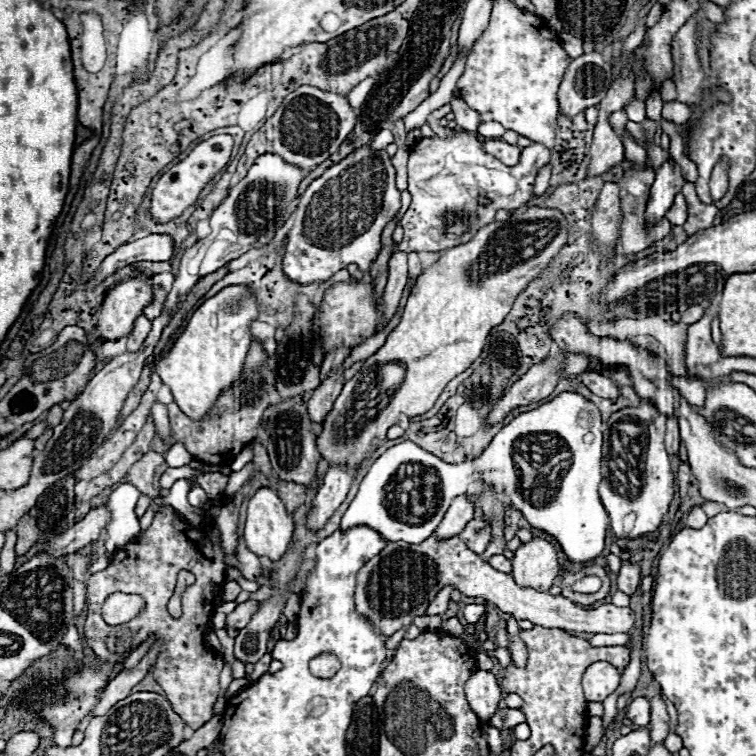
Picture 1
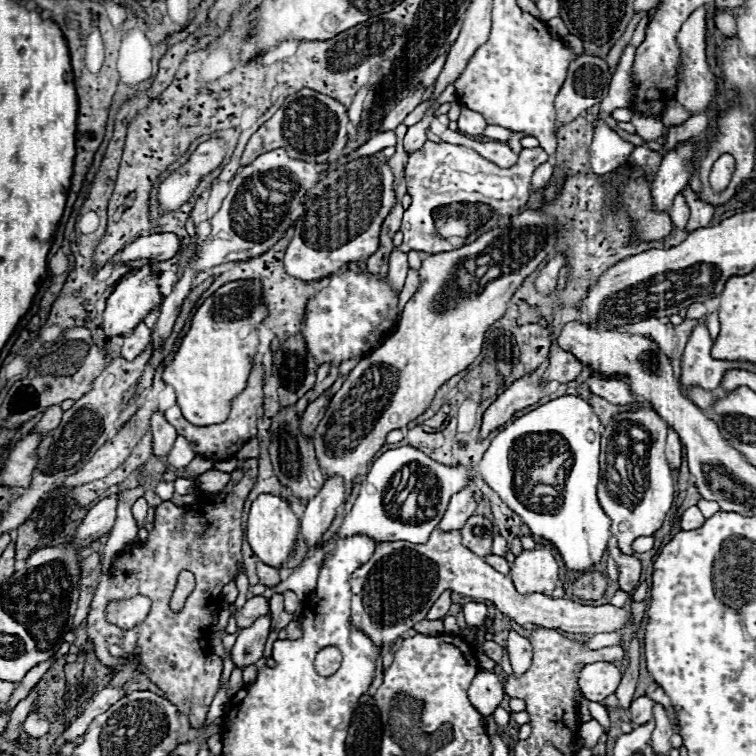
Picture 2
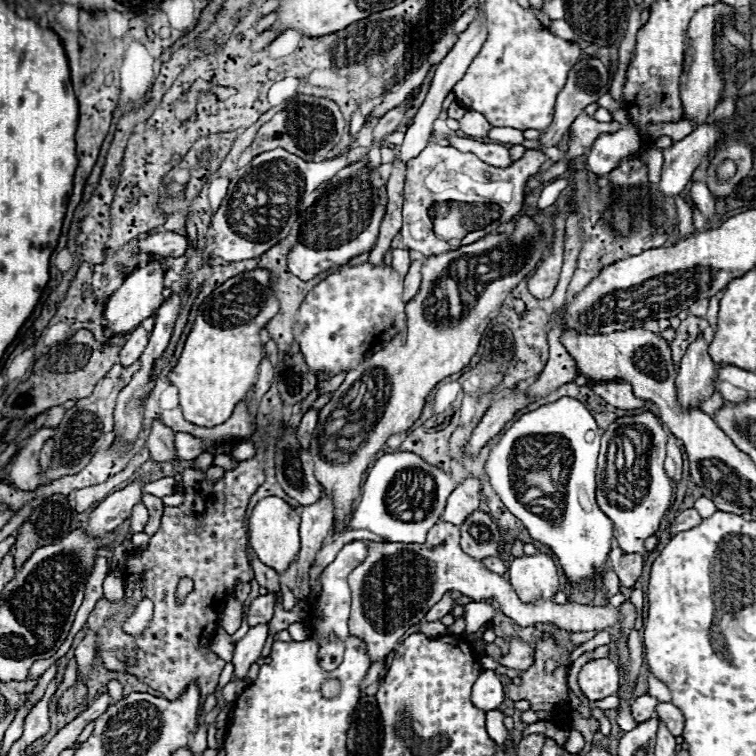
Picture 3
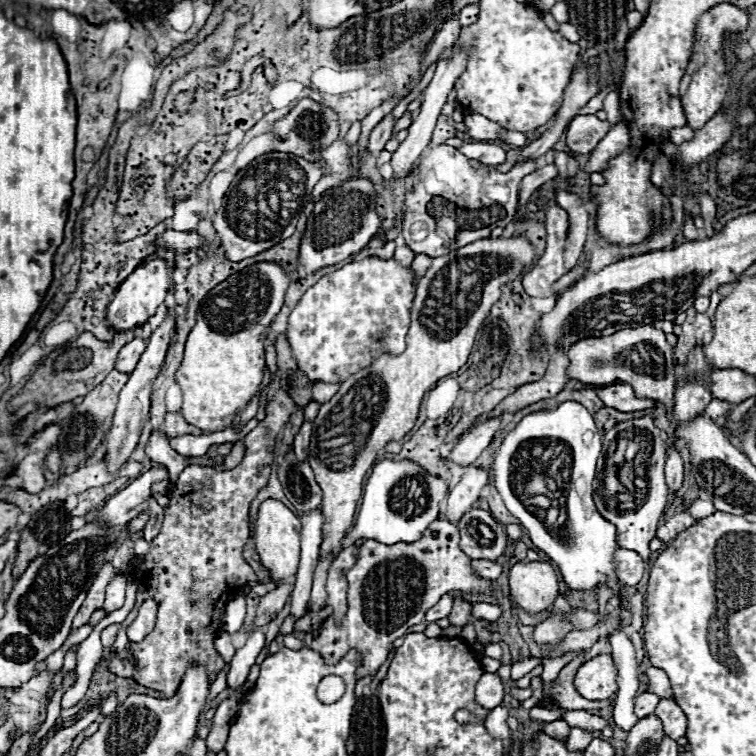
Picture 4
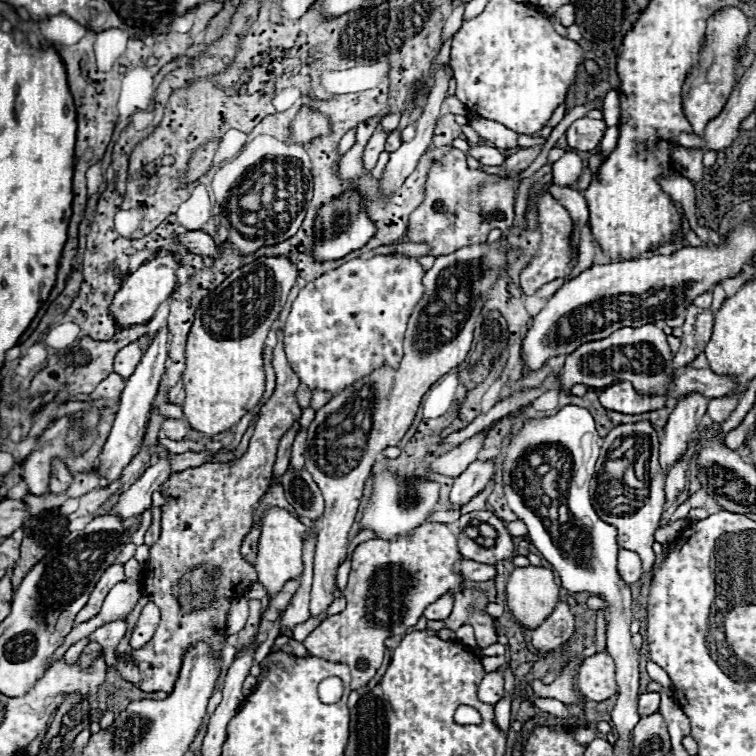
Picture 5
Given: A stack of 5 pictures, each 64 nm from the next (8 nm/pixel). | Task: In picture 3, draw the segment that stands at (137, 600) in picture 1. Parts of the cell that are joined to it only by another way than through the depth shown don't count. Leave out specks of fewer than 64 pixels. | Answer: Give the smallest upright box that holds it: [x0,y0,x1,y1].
[121,598,154,636]

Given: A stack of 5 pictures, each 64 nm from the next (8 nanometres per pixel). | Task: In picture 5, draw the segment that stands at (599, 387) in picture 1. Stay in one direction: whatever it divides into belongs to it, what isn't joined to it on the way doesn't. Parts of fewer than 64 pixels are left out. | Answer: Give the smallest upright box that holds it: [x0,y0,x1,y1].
[600,382,666,414]

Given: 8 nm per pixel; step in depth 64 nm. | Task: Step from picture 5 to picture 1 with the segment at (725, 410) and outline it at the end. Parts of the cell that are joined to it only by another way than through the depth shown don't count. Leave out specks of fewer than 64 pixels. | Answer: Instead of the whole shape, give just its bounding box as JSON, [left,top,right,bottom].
[670,376,704,406]

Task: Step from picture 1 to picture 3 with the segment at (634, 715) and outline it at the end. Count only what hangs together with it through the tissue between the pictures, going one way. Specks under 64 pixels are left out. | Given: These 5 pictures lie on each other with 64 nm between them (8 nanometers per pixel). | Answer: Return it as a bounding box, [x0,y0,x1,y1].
[632,694,658,724]

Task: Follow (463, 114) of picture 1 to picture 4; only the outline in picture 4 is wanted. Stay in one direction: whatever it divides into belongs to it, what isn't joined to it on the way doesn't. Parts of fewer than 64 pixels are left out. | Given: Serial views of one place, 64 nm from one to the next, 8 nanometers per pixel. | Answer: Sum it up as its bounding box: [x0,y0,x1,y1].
[464,112,502,140]

